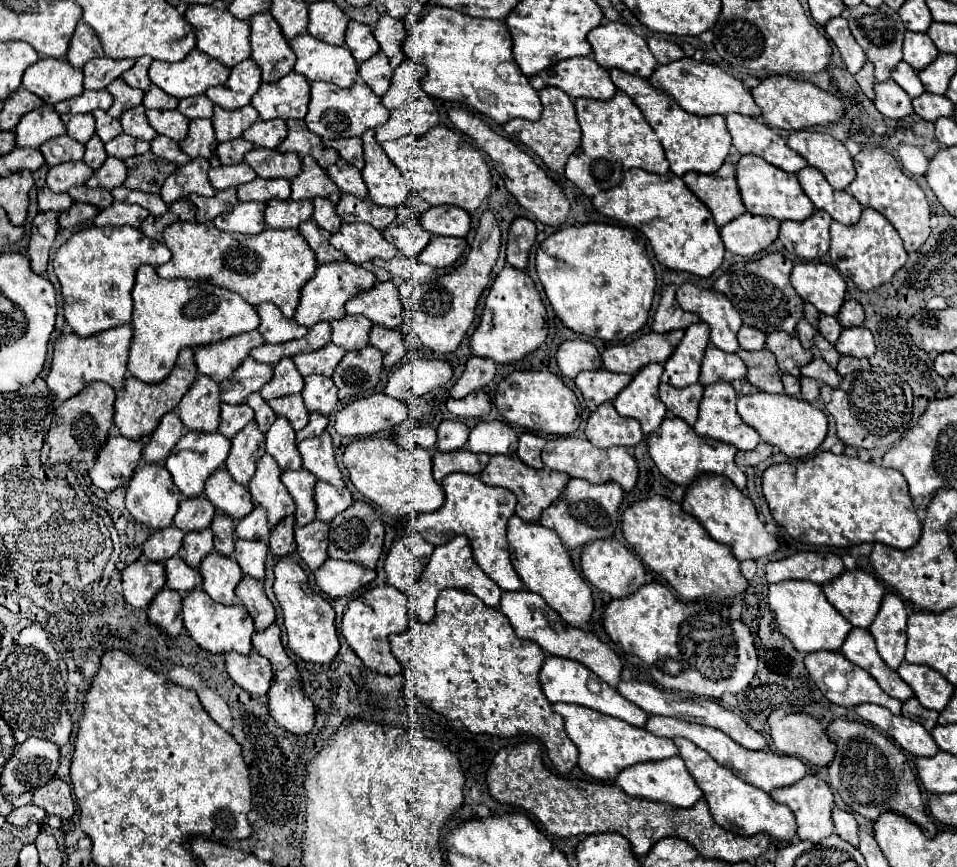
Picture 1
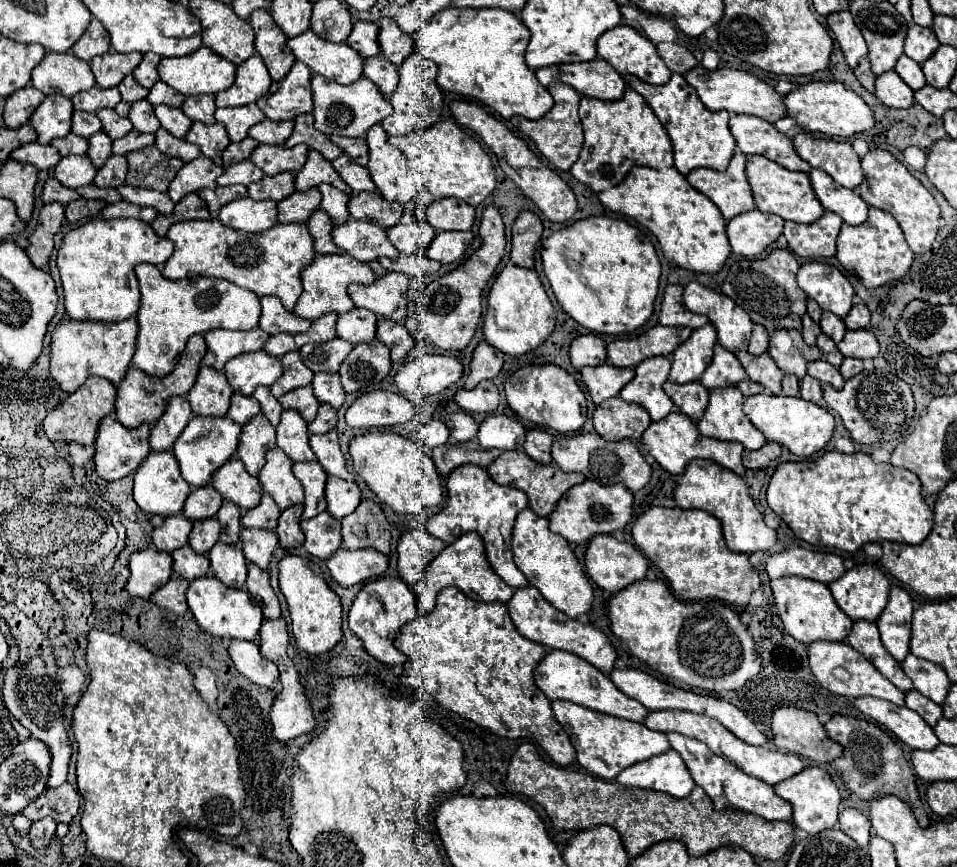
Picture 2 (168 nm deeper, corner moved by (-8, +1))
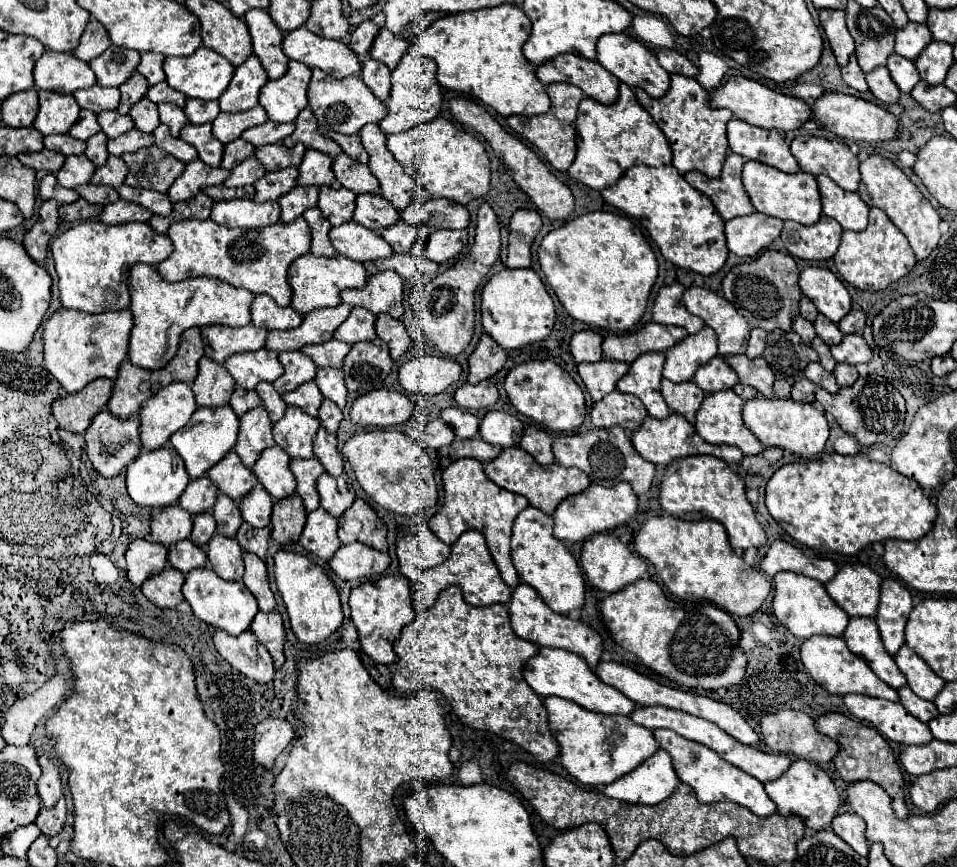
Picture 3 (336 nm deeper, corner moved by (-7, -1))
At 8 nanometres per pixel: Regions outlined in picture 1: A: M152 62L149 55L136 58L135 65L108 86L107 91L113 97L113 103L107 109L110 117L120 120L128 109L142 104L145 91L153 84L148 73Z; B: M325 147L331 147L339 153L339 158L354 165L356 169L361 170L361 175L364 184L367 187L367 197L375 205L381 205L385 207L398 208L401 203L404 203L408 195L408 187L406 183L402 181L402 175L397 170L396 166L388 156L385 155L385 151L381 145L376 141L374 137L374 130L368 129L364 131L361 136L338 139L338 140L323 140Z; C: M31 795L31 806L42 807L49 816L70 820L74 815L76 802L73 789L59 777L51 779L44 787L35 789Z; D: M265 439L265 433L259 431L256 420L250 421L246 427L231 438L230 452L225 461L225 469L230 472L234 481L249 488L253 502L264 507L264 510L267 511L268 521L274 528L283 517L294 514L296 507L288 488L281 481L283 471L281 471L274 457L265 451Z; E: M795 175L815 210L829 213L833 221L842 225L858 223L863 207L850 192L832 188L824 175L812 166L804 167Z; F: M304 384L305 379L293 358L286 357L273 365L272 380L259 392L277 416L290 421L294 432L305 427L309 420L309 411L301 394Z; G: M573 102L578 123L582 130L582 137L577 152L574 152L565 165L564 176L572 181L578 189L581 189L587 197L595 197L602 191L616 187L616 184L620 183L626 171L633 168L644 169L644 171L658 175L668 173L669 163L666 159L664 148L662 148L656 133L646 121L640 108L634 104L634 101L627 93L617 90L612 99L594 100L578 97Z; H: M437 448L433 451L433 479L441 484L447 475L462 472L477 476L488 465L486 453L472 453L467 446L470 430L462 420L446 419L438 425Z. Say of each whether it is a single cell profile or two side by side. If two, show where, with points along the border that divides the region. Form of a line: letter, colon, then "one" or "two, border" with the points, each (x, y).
A: two, border (121, 79), (131, 86), (144, 91)
B: two, border (361, 136), (362, 158), (364, 161), (361, 170)
C: one
D: two, border (266, 453), (257, 461), (248, 485)
E: one
F: two, border (300, 393), (295, 392), (266, 401)
G: one
H: two, border (465, 447), (447, 451), (436, 449)

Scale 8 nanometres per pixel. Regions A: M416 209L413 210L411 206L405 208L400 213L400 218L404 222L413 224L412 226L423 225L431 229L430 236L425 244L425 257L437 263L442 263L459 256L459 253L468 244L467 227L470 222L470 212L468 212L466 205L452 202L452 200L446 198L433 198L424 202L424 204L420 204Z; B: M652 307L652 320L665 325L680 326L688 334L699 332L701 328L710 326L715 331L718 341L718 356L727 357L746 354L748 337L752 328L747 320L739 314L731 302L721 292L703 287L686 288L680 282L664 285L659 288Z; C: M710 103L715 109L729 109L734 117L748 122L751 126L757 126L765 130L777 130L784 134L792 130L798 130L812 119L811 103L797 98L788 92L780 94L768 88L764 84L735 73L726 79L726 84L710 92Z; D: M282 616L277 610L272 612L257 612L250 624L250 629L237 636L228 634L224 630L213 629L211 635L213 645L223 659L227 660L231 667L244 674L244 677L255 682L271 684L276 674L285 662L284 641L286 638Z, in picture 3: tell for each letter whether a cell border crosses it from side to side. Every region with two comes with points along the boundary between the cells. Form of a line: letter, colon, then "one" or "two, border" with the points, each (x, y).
A: two, border (466, 229), (434, 228), (431, 230)
B: two, border (686, 288), (681, 297), (684, 307), (700, 318), (706, 325)
C: one
D: two, border (248, 630), (271, 656), (275, 669)

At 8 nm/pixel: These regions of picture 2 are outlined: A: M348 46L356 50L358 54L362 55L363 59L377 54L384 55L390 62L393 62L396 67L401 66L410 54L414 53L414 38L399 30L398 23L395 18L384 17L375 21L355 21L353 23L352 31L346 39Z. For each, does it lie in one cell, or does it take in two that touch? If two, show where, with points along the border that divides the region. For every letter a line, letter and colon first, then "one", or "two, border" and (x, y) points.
A: two, border (378, 22), (377, 42), (381, 52)

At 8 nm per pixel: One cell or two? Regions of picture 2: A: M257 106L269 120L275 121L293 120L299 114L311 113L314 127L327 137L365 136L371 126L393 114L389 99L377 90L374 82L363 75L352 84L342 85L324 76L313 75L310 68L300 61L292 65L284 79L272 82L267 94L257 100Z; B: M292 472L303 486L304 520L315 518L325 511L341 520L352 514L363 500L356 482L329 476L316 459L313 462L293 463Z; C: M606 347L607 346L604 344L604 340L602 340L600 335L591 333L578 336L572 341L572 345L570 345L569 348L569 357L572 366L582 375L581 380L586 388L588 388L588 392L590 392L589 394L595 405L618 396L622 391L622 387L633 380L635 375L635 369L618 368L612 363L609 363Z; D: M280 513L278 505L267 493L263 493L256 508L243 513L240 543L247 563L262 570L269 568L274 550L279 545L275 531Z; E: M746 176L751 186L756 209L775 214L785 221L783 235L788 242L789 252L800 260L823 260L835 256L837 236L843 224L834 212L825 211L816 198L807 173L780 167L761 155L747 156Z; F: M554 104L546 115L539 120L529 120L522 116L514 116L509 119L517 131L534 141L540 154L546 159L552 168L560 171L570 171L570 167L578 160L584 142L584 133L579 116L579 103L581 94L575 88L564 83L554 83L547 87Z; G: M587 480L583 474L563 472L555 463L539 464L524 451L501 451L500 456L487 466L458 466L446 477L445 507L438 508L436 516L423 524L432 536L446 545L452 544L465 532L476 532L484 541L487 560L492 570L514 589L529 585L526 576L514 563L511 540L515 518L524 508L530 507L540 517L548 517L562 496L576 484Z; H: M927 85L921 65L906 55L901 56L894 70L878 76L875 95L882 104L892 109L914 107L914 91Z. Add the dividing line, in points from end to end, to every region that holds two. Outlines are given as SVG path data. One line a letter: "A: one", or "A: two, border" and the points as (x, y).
A: two, border (313, 75), (310, 79), (312, 92), (311, 112)
B: two, border (328, 475), (324, 486), (326, 510)
C: two, border (607, 362), (600, 365), (587, 365), (578, 370)
D: two, border (242, 527), (258, 527), (274, 531)
E: two, border (824, 210), (818, 219), (810, 223), (792, 220), (785, 221)
F: one
G: two, border (487, 469), (487, 473), (497, 483), (521, 490), (527, 496), (528, 506)
H: two, border (894, 69), (902, 80), (913, 91)

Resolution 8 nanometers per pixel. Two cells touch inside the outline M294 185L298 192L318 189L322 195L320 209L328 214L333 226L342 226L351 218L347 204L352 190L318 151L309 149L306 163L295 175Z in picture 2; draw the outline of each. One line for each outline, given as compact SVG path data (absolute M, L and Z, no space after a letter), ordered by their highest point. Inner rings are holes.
M309 149L306 163L295 175L295 191L306 192L306 190L317 188L320 184L335 186L349 196L353 194L346 182L336 173L331 162L318 151Z
M320 184L317 189L322 195L320 209L328 214L333 226L348 222L351 218L347 207L350 196L330 184Z

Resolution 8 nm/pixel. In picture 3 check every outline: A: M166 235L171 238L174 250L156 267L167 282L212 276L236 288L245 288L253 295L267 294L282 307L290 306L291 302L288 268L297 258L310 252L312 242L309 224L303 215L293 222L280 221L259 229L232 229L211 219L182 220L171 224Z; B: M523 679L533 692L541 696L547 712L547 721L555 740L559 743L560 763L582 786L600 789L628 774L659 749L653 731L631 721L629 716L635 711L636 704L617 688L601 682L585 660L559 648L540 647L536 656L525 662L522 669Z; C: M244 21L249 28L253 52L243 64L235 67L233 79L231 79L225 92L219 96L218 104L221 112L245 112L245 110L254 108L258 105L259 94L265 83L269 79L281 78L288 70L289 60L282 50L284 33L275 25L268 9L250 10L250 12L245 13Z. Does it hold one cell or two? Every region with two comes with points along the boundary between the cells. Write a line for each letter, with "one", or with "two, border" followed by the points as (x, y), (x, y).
A: one
B: two, border (542, 698), (550, 695), (564, 697), (592, 711), (621, 714), (628, 717)
C: two, border (252, 55), (258, 59), (269, 78)

